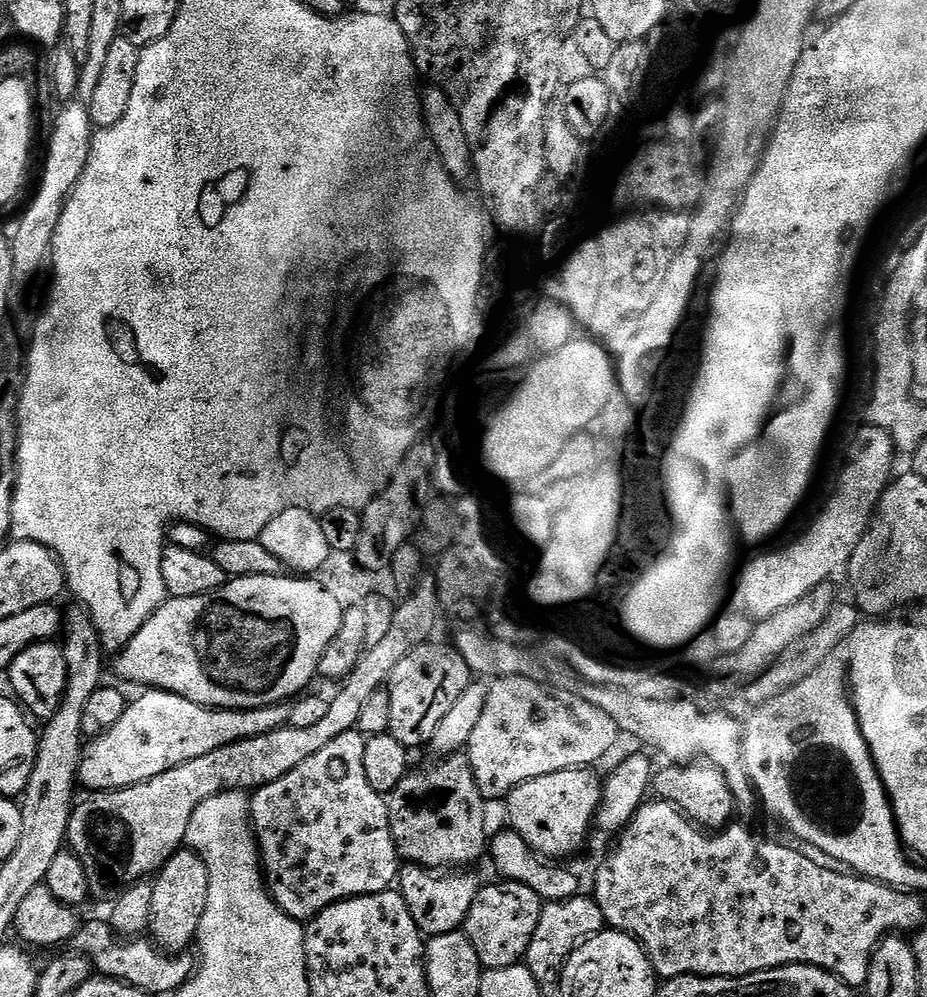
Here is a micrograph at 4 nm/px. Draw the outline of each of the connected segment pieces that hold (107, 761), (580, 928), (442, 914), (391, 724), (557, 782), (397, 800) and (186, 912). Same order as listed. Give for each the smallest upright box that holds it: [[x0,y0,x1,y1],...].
[[78,690,286,793],[523,895,605,981],[398,863,482,938],[388,642,474,750],[506,768,602,858],[387,754,486,869],[148,850,210,954]]

